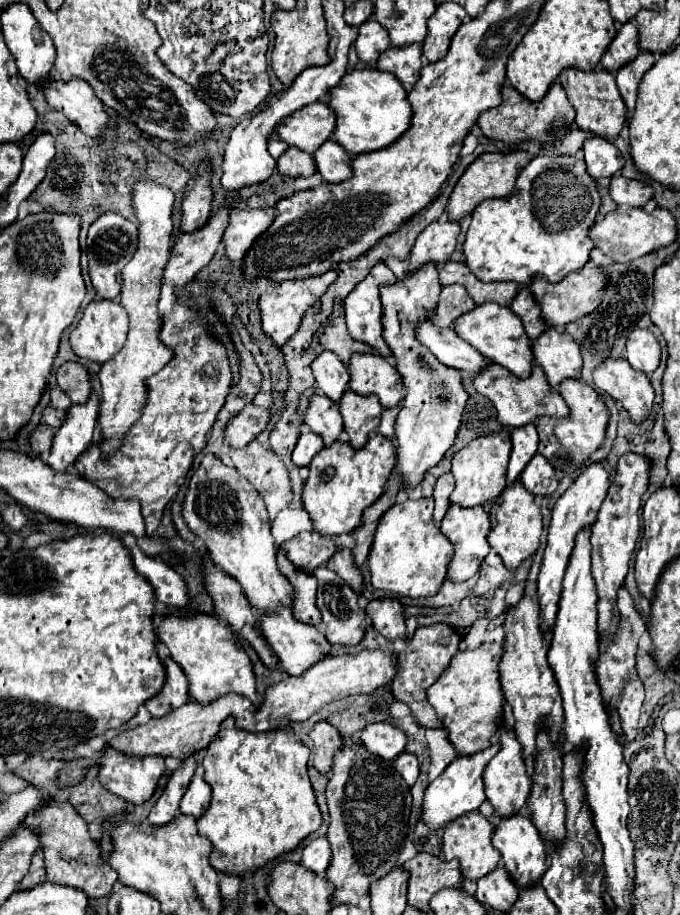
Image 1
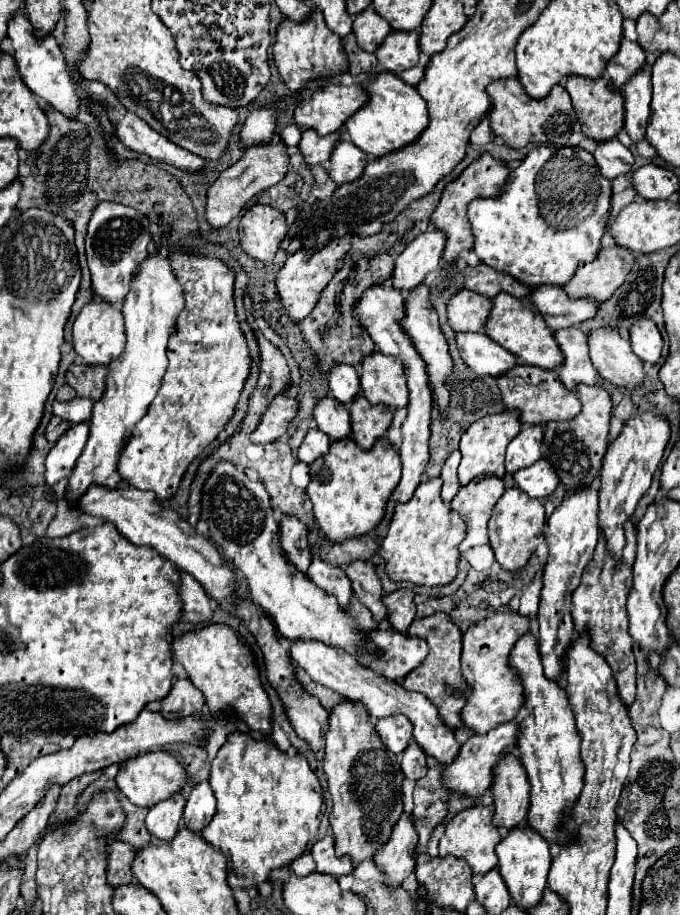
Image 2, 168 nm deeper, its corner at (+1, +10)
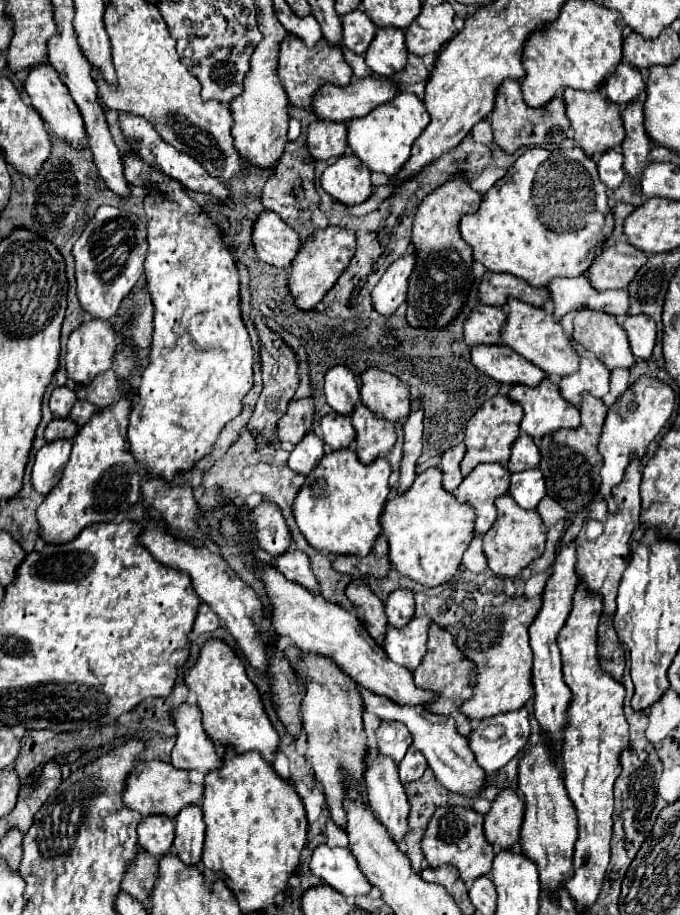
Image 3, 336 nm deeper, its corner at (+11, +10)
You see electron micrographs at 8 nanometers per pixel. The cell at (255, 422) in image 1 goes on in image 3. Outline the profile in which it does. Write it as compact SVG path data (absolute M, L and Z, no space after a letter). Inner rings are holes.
M293 399L287 407L287 413L277 421L279 441L299 443L309 433L313 421L313 399Z

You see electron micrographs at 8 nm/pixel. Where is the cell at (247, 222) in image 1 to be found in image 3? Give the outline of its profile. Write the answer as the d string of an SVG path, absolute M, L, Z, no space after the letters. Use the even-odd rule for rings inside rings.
M263 211L257 215L253 221L251 239L255 253L263 263L285 269L289 269L293 255L297 255L297 247L301 247L299 235L273 211Z

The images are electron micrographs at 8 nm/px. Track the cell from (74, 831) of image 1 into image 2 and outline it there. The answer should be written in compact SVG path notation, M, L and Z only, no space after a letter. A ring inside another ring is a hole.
M113 839L109 843L109 865L107 865L107 881L113 887L135 883L135 877L131 873L131 863L135 861L137 849L129 843L123 843L119 839Z

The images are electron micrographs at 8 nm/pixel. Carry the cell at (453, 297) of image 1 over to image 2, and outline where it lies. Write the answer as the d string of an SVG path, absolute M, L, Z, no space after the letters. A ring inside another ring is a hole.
M463 289L461 293L453 295L451 301L447 303L449 325L453 331L477 333L485 327L491 307L493 307L491 299L487 299L475 291Z

